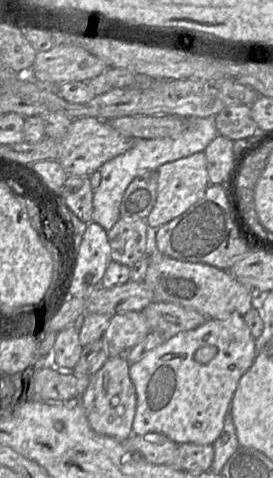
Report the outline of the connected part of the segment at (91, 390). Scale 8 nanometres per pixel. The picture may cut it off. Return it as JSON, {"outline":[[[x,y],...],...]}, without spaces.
{"outline":[[[126,353],[110,357],[105,364],[90,378],[89,385],[81,395],[81,405],[86,412],[90,427],[100,435],[126,440],[132,433],[136,412],[137,395],[130,379],[130,363]]]}

